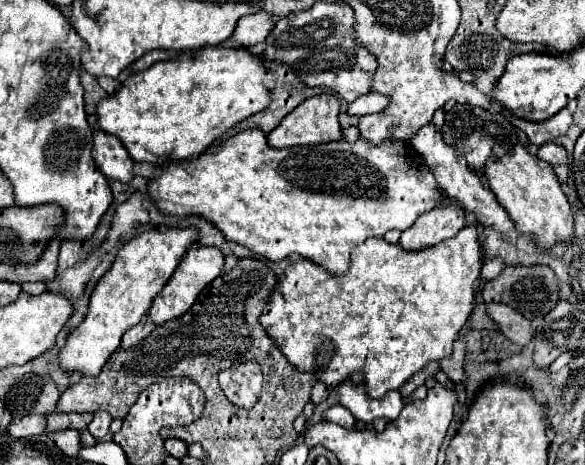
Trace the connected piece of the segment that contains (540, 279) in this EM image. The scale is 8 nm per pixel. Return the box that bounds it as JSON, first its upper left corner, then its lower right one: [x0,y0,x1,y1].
[483,266,559,320]

